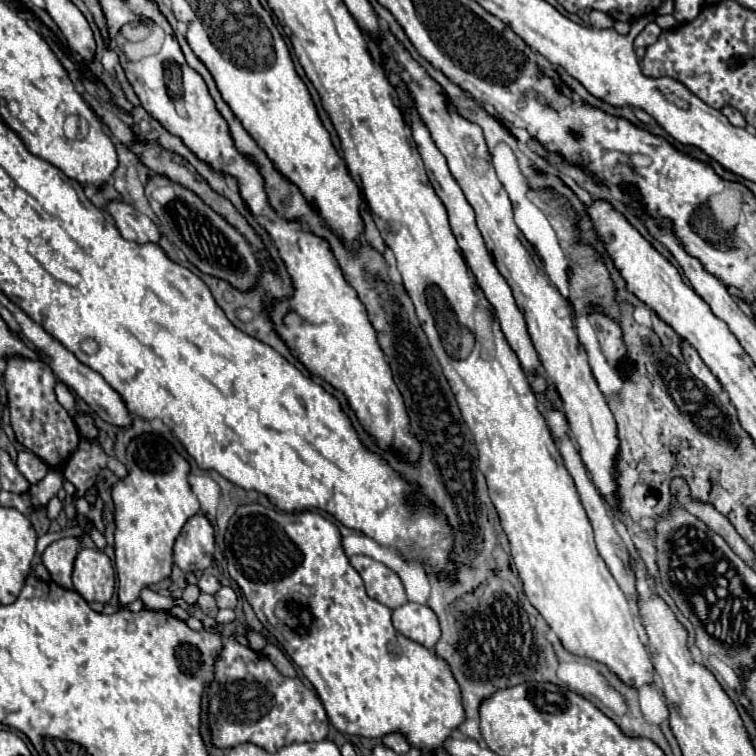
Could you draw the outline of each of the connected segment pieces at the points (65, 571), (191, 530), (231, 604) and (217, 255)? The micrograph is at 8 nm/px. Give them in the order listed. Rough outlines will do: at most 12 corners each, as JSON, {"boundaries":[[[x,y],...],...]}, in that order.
{"boundaries":[[[76,537],[50,543],[40,563],[50,579],[72,589]],[[192,515],[176,543],[182,571],[208,569],[214,529],[206,515]],[[222,587],[214,599],[220,609],[234,609],[238,603],[230,587]],[[162,175],[146,197],[166,235],[202,273],[240,291],[252,247],[200,197]]]}

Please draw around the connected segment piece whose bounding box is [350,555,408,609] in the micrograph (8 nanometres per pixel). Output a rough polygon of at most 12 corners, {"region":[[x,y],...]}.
{"region":[[366,555],[350,557],[368,597],[388,609],[408,601],[400,577]]}

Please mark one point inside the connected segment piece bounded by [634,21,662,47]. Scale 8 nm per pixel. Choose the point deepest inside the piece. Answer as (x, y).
(650, 33)

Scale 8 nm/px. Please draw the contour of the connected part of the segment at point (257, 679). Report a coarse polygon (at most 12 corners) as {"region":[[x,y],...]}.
{"region":[[226,639],[208,687],[212,745],[268,753],[322,741],[298,677]]}

